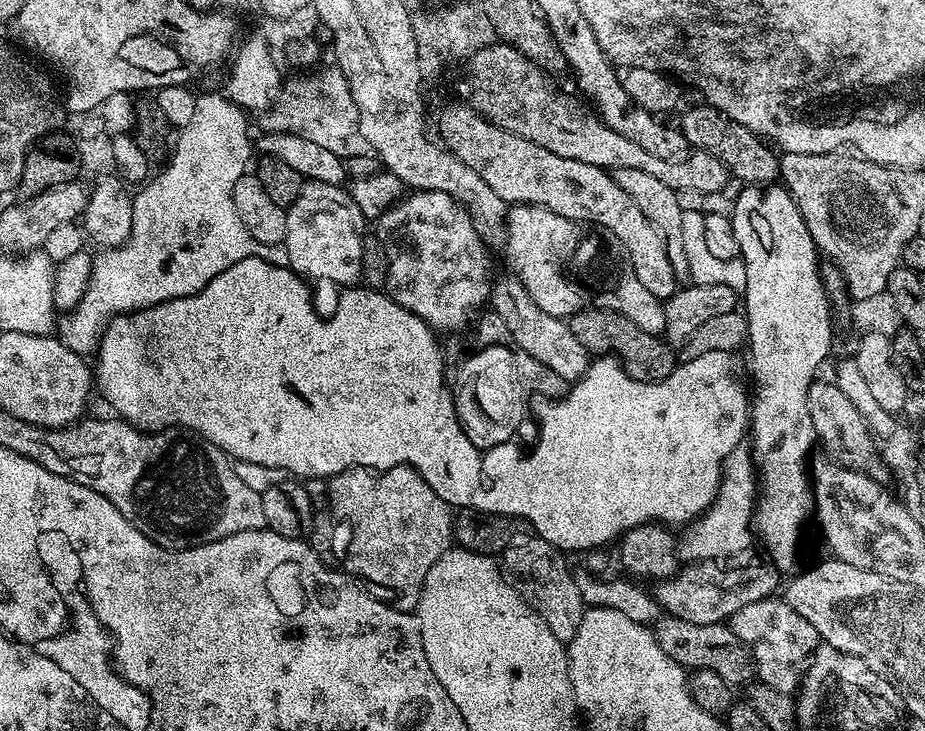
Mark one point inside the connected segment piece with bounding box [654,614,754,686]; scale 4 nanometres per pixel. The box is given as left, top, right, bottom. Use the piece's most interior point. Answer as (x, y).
(715, 647)

